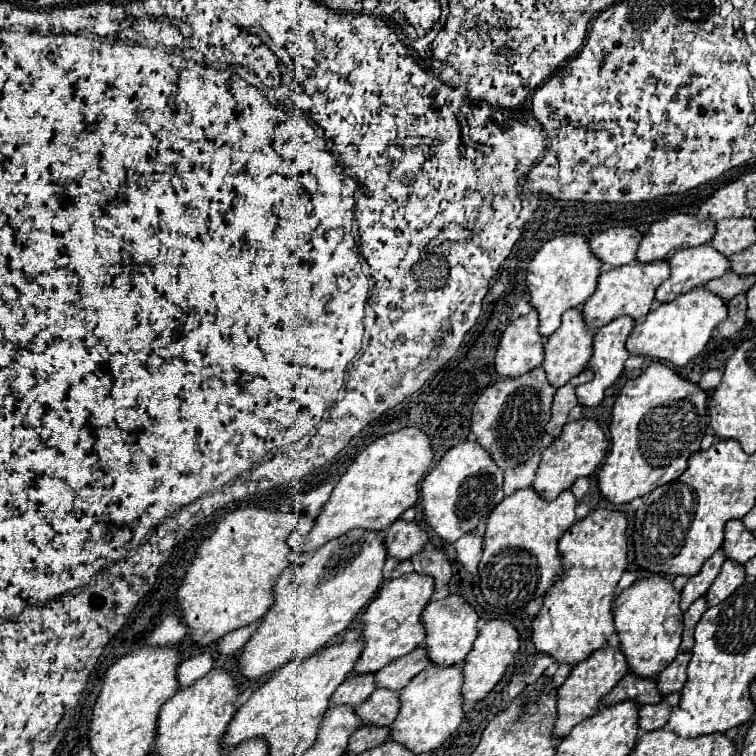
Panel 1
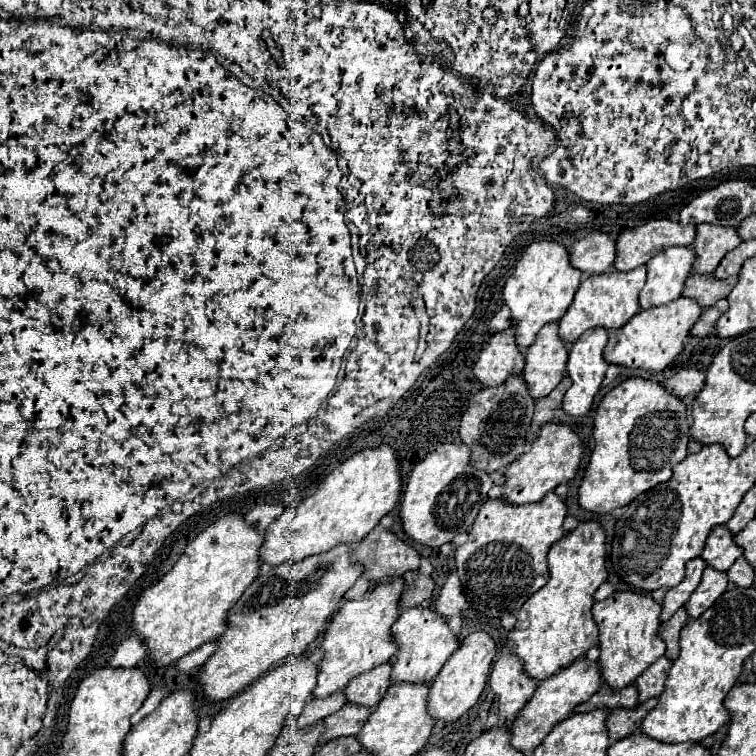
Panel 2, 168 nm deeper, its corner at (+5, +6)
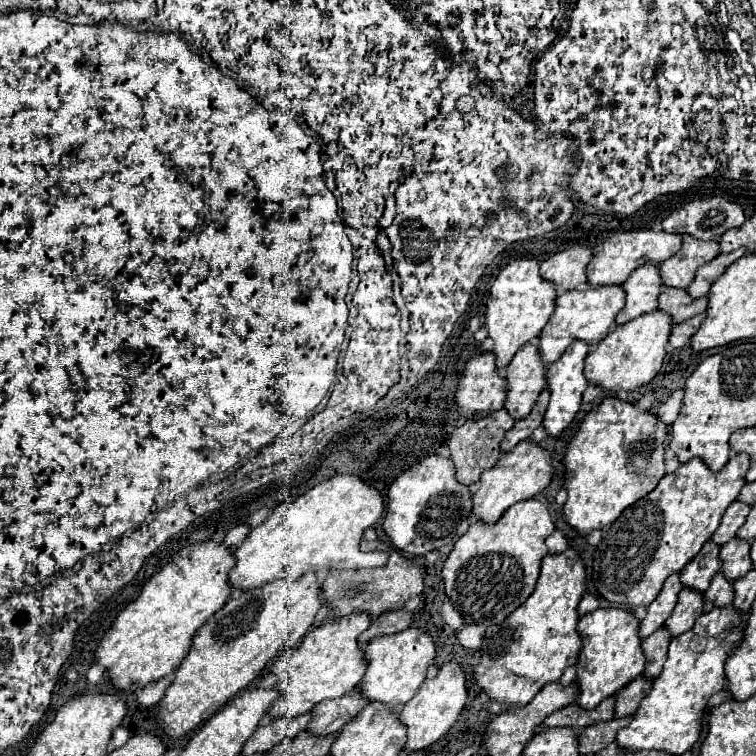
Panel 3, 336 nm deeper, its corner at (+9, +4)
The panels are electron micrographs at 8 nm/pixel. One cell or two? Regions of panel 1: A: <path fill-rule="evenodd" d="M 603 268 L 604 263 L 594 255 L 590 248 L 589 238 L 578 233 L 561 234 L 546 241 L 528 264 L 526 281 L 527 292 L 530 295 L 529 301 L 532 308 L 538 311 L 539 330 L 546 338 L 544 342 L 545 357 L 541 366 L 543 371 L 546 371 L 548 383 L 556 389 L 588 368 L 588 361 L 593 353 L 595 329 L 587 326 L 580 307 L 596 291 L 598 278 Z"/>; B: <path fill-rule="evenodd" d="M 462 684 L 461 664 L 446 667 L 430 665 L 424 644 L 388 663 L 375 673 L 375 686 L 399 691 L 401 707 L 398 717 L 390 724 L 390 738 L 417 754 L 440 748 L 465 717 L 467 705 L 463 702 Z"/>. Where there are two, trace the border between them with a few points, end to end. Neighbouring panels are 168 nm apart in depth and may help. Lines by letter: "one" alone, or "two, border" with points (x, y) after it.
A: two, border (579, 307), (569, 308), (560, 317), (559, 326), (546, 339)
B: two, border (429, 665), (416, 674), (400, 691)

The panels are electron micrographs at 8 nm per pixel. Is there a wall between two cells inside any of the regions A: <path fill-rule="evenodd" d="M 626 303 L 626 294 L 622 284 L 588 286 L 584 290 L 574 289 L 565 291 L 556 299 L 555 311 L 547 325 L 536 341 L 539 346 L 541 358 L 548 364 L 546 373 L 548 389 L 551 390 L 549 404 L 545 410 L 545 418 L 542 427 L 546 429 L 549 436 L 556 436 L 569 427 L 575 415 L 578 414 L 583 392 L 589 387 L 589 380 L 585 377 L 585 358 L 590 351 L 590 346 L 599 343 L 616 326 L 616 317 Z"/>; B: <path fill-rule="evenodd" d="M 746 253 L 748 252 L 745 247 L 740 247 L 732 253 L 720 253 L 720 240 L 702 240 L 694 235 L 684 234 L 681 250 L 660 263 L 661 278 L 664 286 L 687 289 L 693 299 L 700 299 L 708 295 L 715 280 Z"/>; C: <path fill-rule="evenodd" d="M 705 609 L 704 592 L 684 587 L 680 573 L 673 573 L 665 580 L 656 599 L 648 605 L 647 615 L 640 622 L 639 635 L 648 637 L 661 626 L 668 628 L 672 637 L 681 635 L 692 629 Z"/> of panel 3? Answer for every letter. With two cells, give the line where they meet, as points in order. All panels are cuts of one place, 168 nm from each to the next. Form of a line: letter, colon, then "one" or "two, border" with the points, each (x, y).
A: two, border (589, 346), (584, 340), (576, 339), (557, 360), (548, 364)
B: two, border (720, 254), (705, 262), (695, 272), (692, 281), (686, 288)
C: two, border (684, 587), (678, 593), (674, 608), (664, 621), (664, 625)

